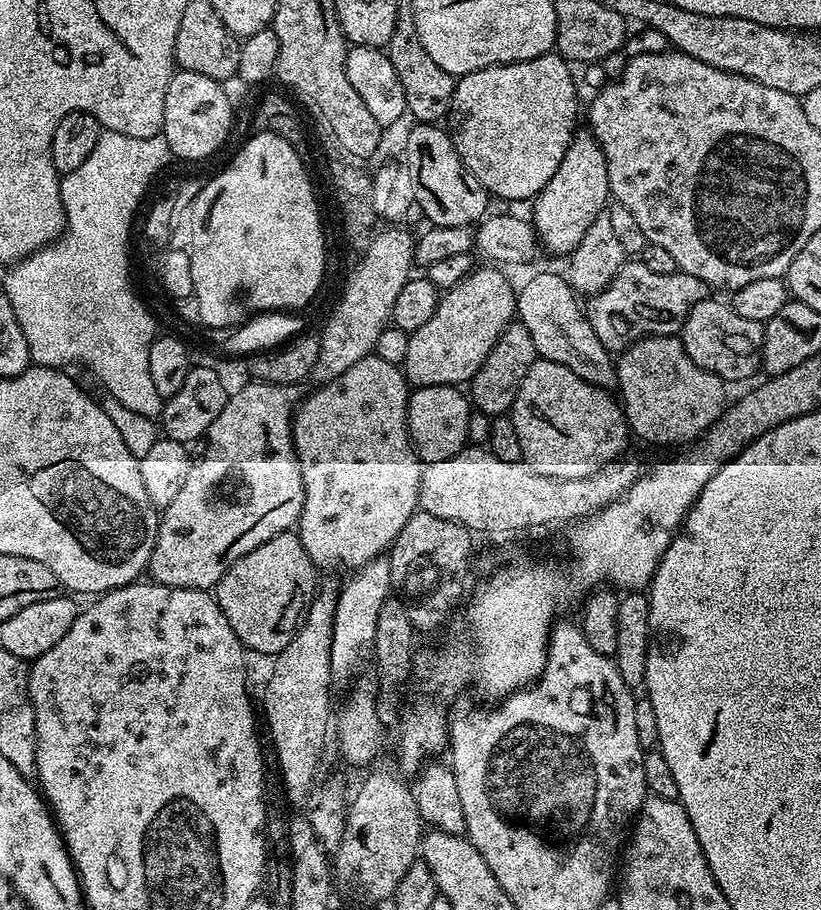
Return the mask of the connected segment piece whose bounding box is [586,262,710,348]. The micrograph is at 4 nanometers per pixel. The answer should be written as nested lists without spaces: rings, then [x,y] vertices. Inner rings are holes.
[[[628,262],[601,292],[589,299],[592,301],[586,304],[586,313],[590,326],[606,348],[610,344],[620,344],[620,336],[628,332],[628,316],[632,316],[632,320],[644,316],[644,330],[652,330],[655,324],[664,324],[667,320],[683,321],[695,304],[709,299],[709,296],[710,286],[694,278],[694,274],[679,270],[656,274],[642,262]],[[620,320],[624,320],[624,324],[620,324]]]

